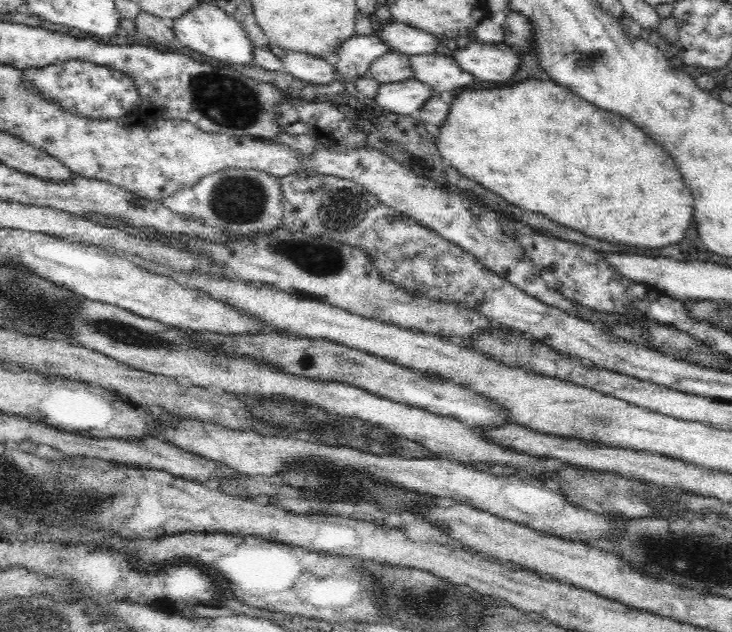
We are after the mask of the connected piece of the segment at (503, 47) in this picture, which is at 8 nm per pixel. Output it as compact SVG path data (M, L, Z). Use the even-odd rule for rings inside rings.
M462 42L452 54L464 72L484 82L506 82L520 68L520 54L508 44L486 44L486 42Z

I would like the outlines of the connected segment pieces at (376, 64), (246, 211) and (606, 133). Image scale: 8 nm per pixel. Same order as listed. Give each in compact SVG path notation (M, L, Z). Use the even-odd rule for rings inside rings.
M386 52L372 62L368 76L372 76L376 82L380 82L380 86L412 80L414 72L412 72L412 66L410 66L410 56Z
M224 168L220 172L208 174L190 188L180 188L168 198L156 200L164 204L170 212L200 220L210 228L228 232L230 236L244 236L252 232L272 232L284 222L284 194L280 188L280 178L254 168Z
M528 78L528 80L518 82L514 86L504 86L504 88L494 88L494 90L462 90L462 94L458 94L458 98L454 98L448 116L440 126L440 134L436 138L436 146L438 146L440 156L446 160L446 164L454 166L460 174L476 180L478 184L482 184L490 192L500 194L506 202L520 206L520 208L526 208L530 212L544 214L546 218L562 224L562 226L584 232L586 236L600 238L606 242L628 244L628 246L636 246L636 248L640 248L640 246L662 248L662 246L668 246L668 244L682 240L686 228L692 222L692 194L686 188L686 184L682 182L682 174L678 172L674 160L660 146L656 146L654 140L650 140L642 130L638 130L630 120L626 120L618 114L612 114L612 112L604 112L602 108L582 100L580 96L576 96L568 88L562 88L560 96L558 96L558 88L562 88L562 86L558 86L552 80Z

